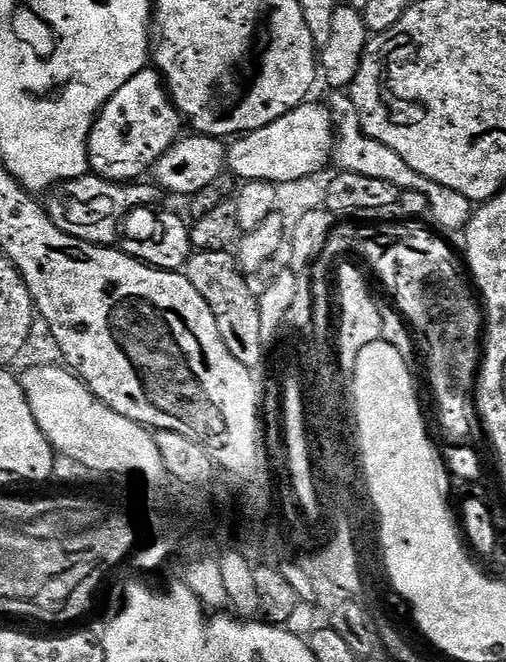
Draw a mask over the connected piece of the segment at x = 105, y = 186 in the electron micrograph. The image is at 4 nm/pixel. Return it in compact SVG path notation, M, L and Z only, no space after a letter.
M89 174L56 185L47 193L46 207L48 217L54 222L54 226L58 226L58 230L82 242L112 246L121 239L124 219L135 208L155 205L159 196L162 196L161 189L152 182L116 184L113 180L103 180L101 176Z

